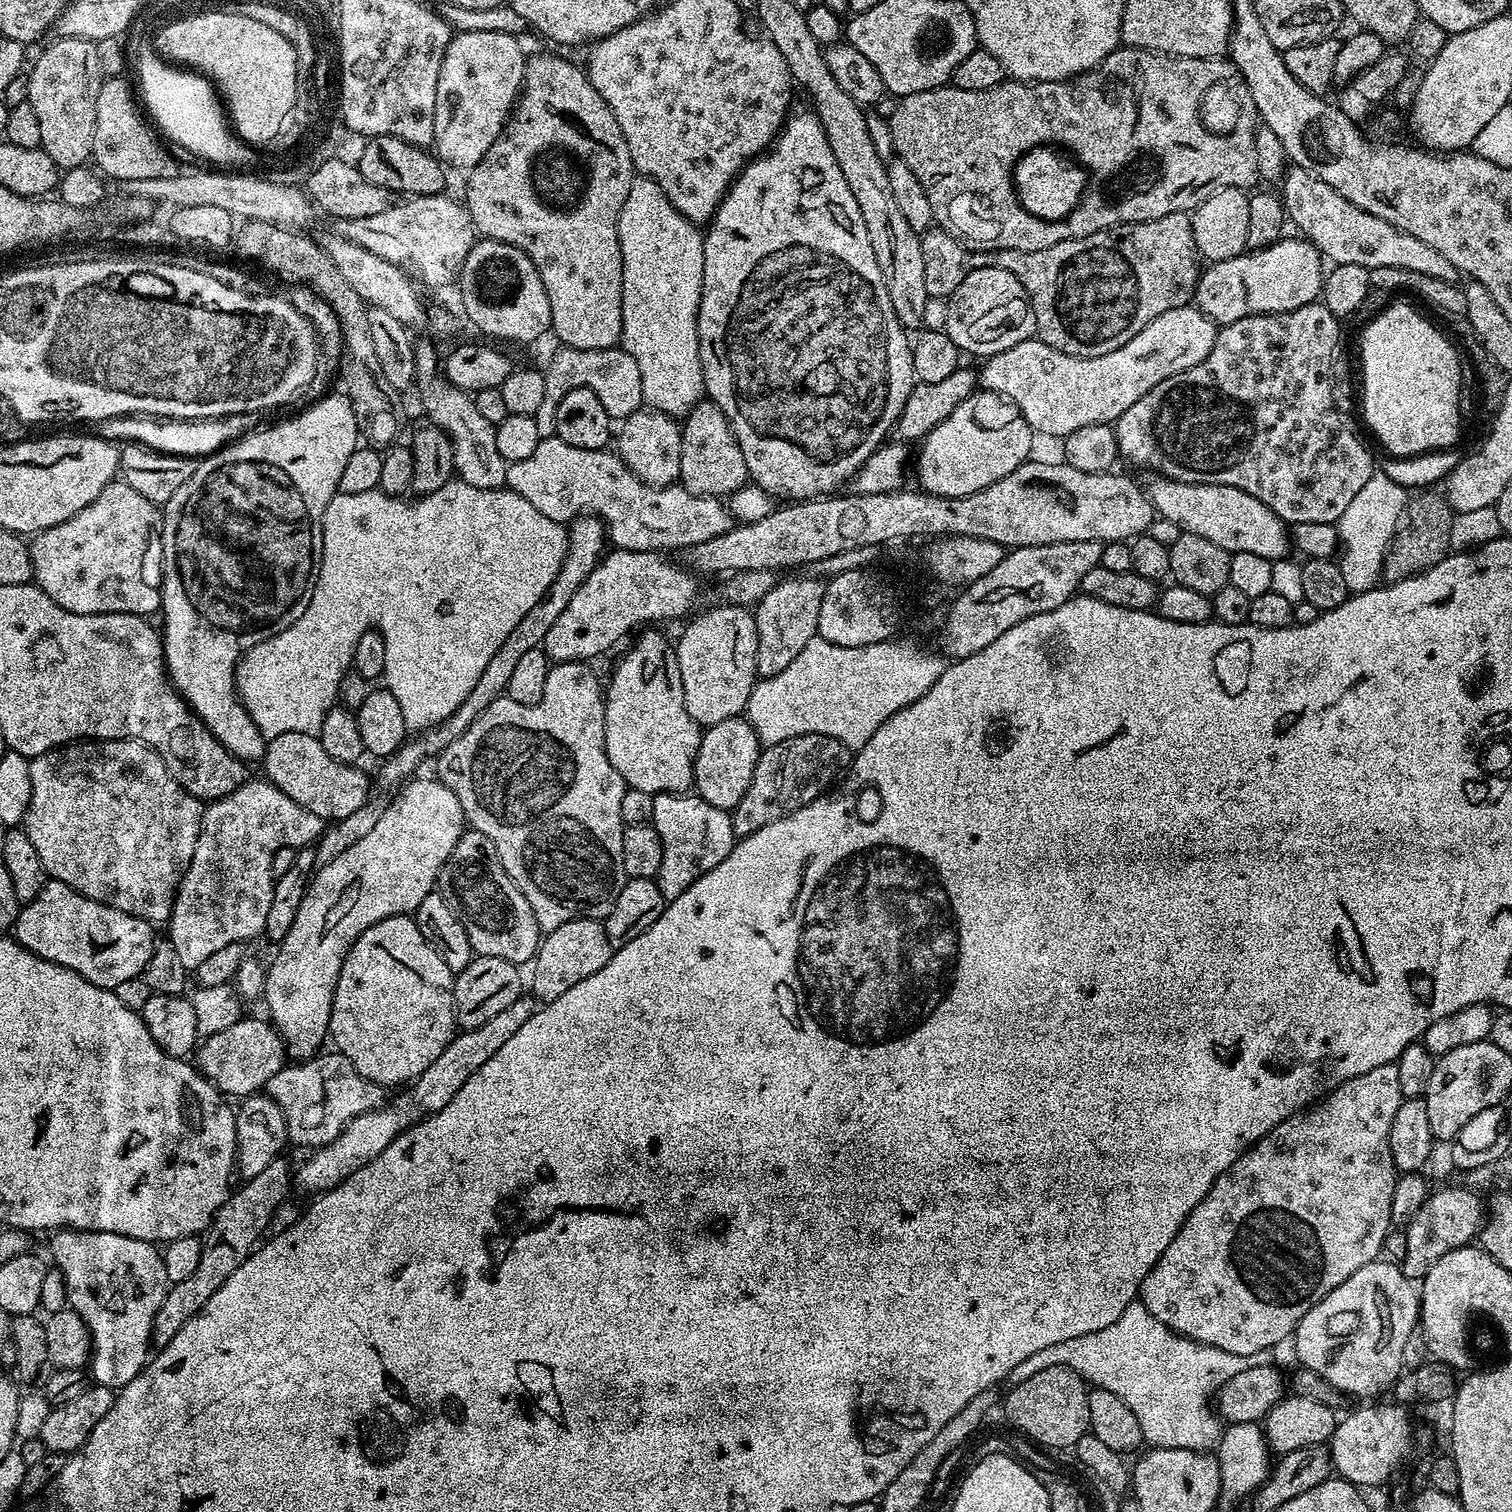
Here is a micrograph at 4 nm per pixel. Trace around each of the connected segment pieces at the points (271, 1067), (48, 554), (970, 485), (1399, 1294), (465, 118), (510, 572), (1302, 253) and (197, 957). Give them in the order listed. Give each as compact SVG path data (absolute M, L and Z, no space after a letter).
M241 1018L218 1034L203 1037L194 1053L194 1063L225 1097L243 1098L267 1089L270 1078L286 1067L284 1039L267 1019Z
M117 478L106 486L106 490L102 490L102 494L98 494L98 498L94 498L94 502L90 502L90 506L78 510L78 514L74 514L74 518L70 518L58 526L50 526L31 537L28 553L32 562L32 580L37 588L42 589L51 600L58 602L58 606L62 606L62 610L67 612L74 614L121 612L122 614L134 614L145 618L151 617L151 612L155 613L160 607L162 561L164 559L164 547L162 546L160 531L163 525L161 509L154 502L150 502L150 498L142 498L142 494L138 494L138 490L134 490L134 486L130 486L124 483L123 479Z
M977 390L950 414L930 434L924 437L920 448L920 461L915 461L914 472L920 475L919 487L923 491L935 496L945 496L946 498L958 498L959 496L969 496L1010 474L1021 462L1029 459L1033 455L1032 439L1034 433L1032 427L1026 422L1026 418L1018 410L1018 406L1000 396L997 392L987 390Z
M1377 1258L1370 1261L1366 1266L1362 1266L1362 1270L1354 1270L1354 1274L1350 1274L1350 1278L1346 1278L1346 1282L1342 1282L1342 1286L1330 1290L1330 1294L1326 1294L1326 1298L1322 1298L1322 1302L1315 1304L1315 1306L1300 1319L1294 1333L1296 1356L1300 1359L1299 1363L1303 1365L1303 1367L1314 1370L1314 1374L1326 1378L1326 1382L1330 1382L1330 1386L1337 1388L1345 1397L1372 1396L1368 1398L1380 1398L1383 1397L1380 1395L1382 1395L1387 1388L1389 1391L1389 1389L1395 1385L1396 1379L1405 1371L1405 1366L1402 1362L1402 1349L1406 1347L1406 1338L1410 1338L1410 1334L1417 1331L1419 1318L1420 1293L1417 1285L1406 1278L1403 1267L1401 1267L1399 1263L1387 1258Z
M456 32L446 46L434 98L434 152L445 165L472 169L482 162L486 150L494 146L503 132L516 101L520 99L520 89L524 87L526 52L520 49L518 41L516 36L505 32Z
M459 478L449 480L448 483L444 484L438 490L434 490L429 496L421 496L415 502L417 504L411 504L408 498L394 497L389 494L389 492L380 491L379 488L366 490L366 494L346 494L345 492L337 491L336 495L330 498L330 502L324 511L324 517L320 520L322 522L322 562L318 570L314 594L310 598L310 606L306 606L306 610L303 612L302 618L298 618L298 622L286 626L286 630L282 630L282 634L274 634L274 638L266 638L266 642L258 642L258 646L248 649L248 651L244 653L244 657L240 659L239 664L236 665L237 697L241 706L250 714L254 726L258 726L261 736L271 738L278 734L286 734L287 732L316 736L320 733L322 730L322 718L326 718L328 711L337 703L336 695L338 694L338 682L342 682L342 674L346 674L352 668L354 646L358 642L358 638L362 638L362 634L369 632L373 626L375 631L379 632L381 638L386 642L386 666L384 667L384 675L382 677L383 683L388 683L385 684L386 690L390 694L394 694L394 698L398 698L398 706L402 706L402 718L406 722L409 733L419 734L426 731L427 728L433 728L435 724L440 724L446 718L450 718L450 714L454 714L454 710L458 710L458 706L462 706L462 701L465 700L466 694L470 694L470 690L474 690L478 678L482 678L482 670L486 670L486 665L489 664L490 658L494 658L494 653L498 650L498 646L502 646L502 642L506 642L506 637L509 636L512 627L516 625L516 623L522 622L520 608L528 608L528 600L538 600L536 596L536 572L540 572L542 566L548 562L548 560L544 560L546 544L548 544L552 538L560 538L560 536L552 536L552 528L544 528L544 520L536 520L536 510L530 506L530 502L526 502L525 499L518 494L509 492L507 487L479 488L478 486L470 486L465 480Z
M1281 238L1268 247L1245 250L1229 260L1209 263L1201 271L1200 280L1196 284L1195 307L1200 309L1202 315L1210 317L1213 324L1223 326L1230 322L1238 322L1238 318L1293 312L1307 304L1317 303L1326 275L1325 269L1320 269L1320 264L1322 265L1320 251L1303 238L1295 239Z
M267 778L259 779L245 779L230 794L211 801L204 809L198 842L194 842L194 858L190 858L190 866L184 872L172 918L166 924L174 950L178 950L182 966L189 970L195 970L209 954L222 950L222 946L244 944L255 936L264 936L274 883L272 857L283 848L299 850L315 845L324 834L326 821L318 818L318 814L310 814L310 810L298 806L294 798L286 798Z

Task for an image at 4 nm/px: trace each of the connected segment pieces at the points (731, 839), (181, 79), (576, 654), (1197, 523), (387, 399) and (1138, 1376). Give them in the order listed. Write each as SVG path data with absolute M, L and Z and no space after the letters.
M655 793L651 825L658 830L658 838L662 838L662 866L658 866L658 874L654 879L658 890L662 890L662 898L665 902L678 898L678 894L690 890L690 886L694 886L694 882L698 882L702 874L714 870L714 866L718 866L718 862L722 862L726 854L730 854L738 839L734 834L731 811L710 806L710 802L695 794Z
M149 50L140 56L138 92L142 97L143 107L154 121L155 127L165 137L168 135L178 147L209 160L212 163L209 165L212 166L232 166L228 164L251 162L252 152L248 149L251 147L236 135L226 115L225 105L208 77L192 70L177 70L171 63L161 59L155 51Z
M625 548L609 551L590 578L578 586L554 626L546 630L542 647L549 661L557 664L575 660L592 662L595 656L610 651L627 632L635 633L644 626L639 624L647 620L687 617L696 600L697 577L683 563L675 564L666 557L658 552L635 552Z
M1163 474L1157 477L1157 480L1146 484L1152 507L1159 519L1161 516L1177 524L1180 532L1198 534L1198 538L1206 538L1229 553L1258 554L1270 561L1282 560L1289 555L1290 532L1284 521L1278 518L1278 514L1274 514L1274 510L1270 510L1270 506L1246 494L1246 490L1217 484L1191 484L1173 480Z
M245 220L233 231L231 247L244 260L253 260L261 264L268 272L273 272L280 280L288 284L301 284L309 288L322 303L328 304L330 311L340 323L340 336L344 339L344 349L340 352L340 384L343 395L348 397L350 406L356 415L356 431L364 436L369 445L377 450L387 449L397 443L396 435L400 432L400 423L404 420L404 408L400 405L401 393L386 382L381 365L374 350L373 335L370 334L367 312L369 305L358 298L358 293L346 278L342 278L325 254L319 243L311 244L306 237L287 227L262 222Z
M1134 1302L1122 1310L1118 1322L1110 1322L1106 1330L1094 1330L1090 1334L1082 1334L1082 1338L1070 1338L1070 1342L1058 1342L1058 1346L1046 1346L1048 1354L1062 1366L1073 1368L1092 1388L1110 1390L1134 1410L1138 1422L1142 1426L1144 1444L1154 1448L1177 1448L1178 1450L1194 1450L1208 1452L1217 1447L1222 1435L1222 1424L1213 1408L1213 1400L1217 1392L1234 1374L1246 1370L1250 1366L1272 1364L1274 1358L1271 1351L1239 1356L1226 1350L1218 1350L1209 1344L1200 1344L1197 1340L1189 1340L1170 1330L1146 1306Z

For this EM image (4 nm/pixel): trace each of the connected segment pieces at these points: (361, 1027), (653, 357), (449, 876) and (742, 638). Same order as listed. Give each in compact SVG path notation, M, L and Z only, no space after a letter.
M411 915L391 916L370 926L352 943L342 970L338 974L338 986L334 986L334 1002L330 1014L328 1035L335 1051L345 1058L366 1078L375 1084L411 1085L413 1080L429 1068L446 1050L457 1031L456 1014L452 1006L454 974L442 958L430 946Z
M636 178L633 179L630 186L630 194L626 194L626 202L622 202L622 210L618 218L618 242L622 250L622 330L620 331L620 344L638 362L639 373L642 374L643 403L649 409L656 409L673 418L683 418L699 400L705 399L706 396L702 362L700 361L700 339L696 333L700 295L702 294L702 258L704 257L704 238L701 229L690 223L669 202L666 194L662 194L658 182L647 178Z
M466 830L460 835L458 846L454 846L454 850L450 850L450 858L446 858L440 871L438 891L442 898L446 898L446 902L454 910L454 914L458 914L458 918L466 930L466 938L470 938L470 946L476 956L502 958L517 966L527 965L535 957L540 948L542 936L536 927L534 910L530 910L530 902L526 902L522 890L518 890L518 886L506 874L506 870L498 858L498 850L494 846L494 842L490 842L490 838L486 838L486 834L475 830Z
M724 602L721 605L721 608L712 608L701 616L693 615L687 621L689 624L685 626L680 641L677 639L674 644L678 670L682 670L686 714L701 726L726 722L726 718L741 715L748 707L748 699L758 679L755 615L739 604Z

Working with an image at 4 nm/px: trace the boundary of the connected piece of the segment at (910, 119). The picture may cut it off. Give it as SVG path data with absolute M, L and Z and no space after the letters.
M1121 46L1119 48L1115 48L1110 53L1110 55L1107 56L1106 59L1100 63L1100 65L1098 65L1097 68L1092 68L1088 72L1083 72L1081 76L1073 76L1070 80L1055 80L1054 82L1042 82L1041 80L1037 80L1035 82L1025 82L1022 80L1013 80L1011 78L1008 78L1005 79L1003 83L994 86L992 89L986 90L964 90L955 86L945 86L942 88L931 88L925 92L915 92L914 94L903 97L903 99L900 100L898 110L894 110L894 114L890 117L890 124L892 124L892 144L894 147L896 147L895 155L899 157L899 159L904 160L906 166L908 166L910 170L914 172L915 177L918 178L918 181L921 182L924 190L930 190L930 186L934 186L934 184L942 184L942 180L944 180L944 184L946 184L946 178L950 178L950 182L954 182L954 186L956 186L956 180L958 180L958 176L960 176L960 174L964 174L964 170L968 172L968 168L964 168L964 164L966 164L966 166L970 164L970 150L962 150L962 148L960 148L960 144L964 146L964 142L960 142L960 132L962 132L962 136L964 136L964 132L974 132L974 122L976 122L976 120L984 120L984 122L988 122L988 120L994 120L994 116L996 116L994 112L1020 112L1018 116L1014 116L1014 118L1016 118L1016 120L1014 120L1016 124L1014 124L1014 128L1010 130L1010 134L1006 136L1006 140L1008 140L1008 152L1006 152L1006 154L1010 154L1010 150L1014 148L1014 154L1024 155L1024 153L1028 151L1029 144L1037 144L1039 146L1042 144L1043 140L1060 140L1060 144L1068 144L1068 152L1065 152L1064 157L1065 160L1072 160L1072 156L1076 156L1076 160L1088 160L1088 164L1092 164L1092 176L1088 176L1088 180L1092 180L1092 184L1088 184L1088 188L1084 188L1084 192L1080 192L1077 204L1072 204L1071 216L1069 216L1068 219L1064 220L1060 224L1052 224L1052 228L1048 228L1048 224L1040 224L1040 220L1032 220L1032 216L1024 216L1024 212L1020 212L1020 208L933 208L935 219L939 221L939 223L944 223L941 225L947 226L953 233L955 233L957 237L963 238L965 241L967 241L968 244L972 242L982 242L984 244L1002 244L1004 247L1006 247L1007 244L1020 244L1020 250L1023 252L1046 250L1058 242L1077 240L1078 238L1089 236L1095 232L1104 232L1108 228L1115 228L1118 224L1141 224L1147 220L1166 218L1166 214L1174 214L1175 212L1191 213L1197 208L1200 203L1202 203L1202 201L1205 200L1207 196L1214 194L1218 190L1222 190L1223 188L1242 188L1248 190L1252 188L1250 186L1255 182L1255 180L1257 182L1261 179L1262 168L1258 164L1258 154L1255 152L1255 138L1258 129L1258 117L1256 114L1254 98L1250 94L1250 90L1246 86L1246 82L1243 78L1241 78L1240 72L1235 66L1233 66L1231 59L1228 58L1186 58L1185 56L1165 56L1158 52L1147 52L1145 48L1134 49L1127 46Z

